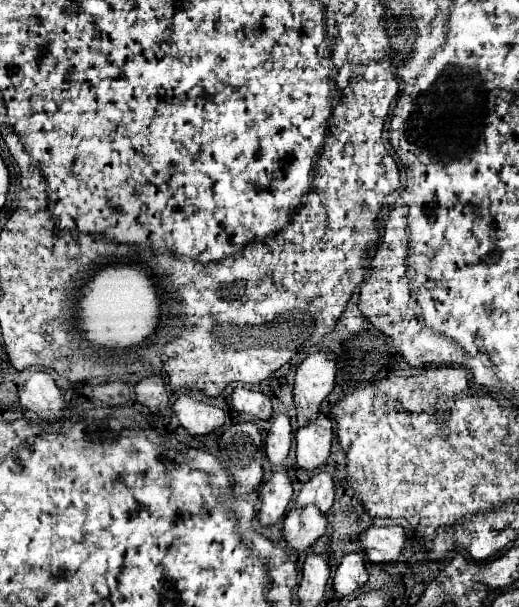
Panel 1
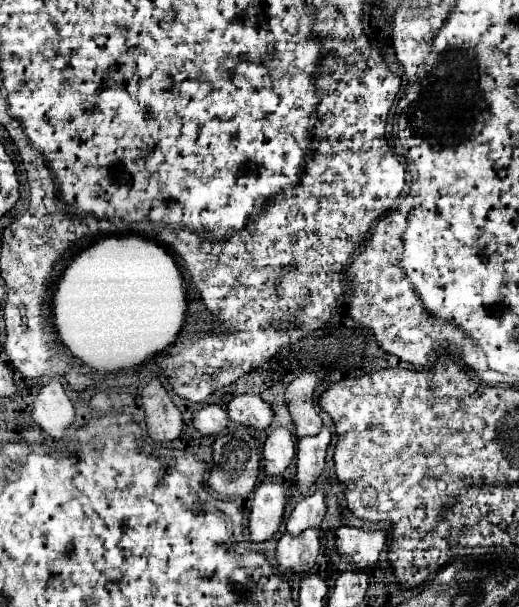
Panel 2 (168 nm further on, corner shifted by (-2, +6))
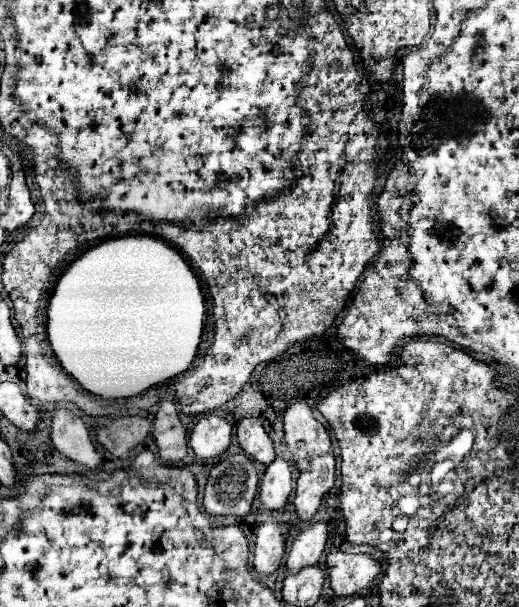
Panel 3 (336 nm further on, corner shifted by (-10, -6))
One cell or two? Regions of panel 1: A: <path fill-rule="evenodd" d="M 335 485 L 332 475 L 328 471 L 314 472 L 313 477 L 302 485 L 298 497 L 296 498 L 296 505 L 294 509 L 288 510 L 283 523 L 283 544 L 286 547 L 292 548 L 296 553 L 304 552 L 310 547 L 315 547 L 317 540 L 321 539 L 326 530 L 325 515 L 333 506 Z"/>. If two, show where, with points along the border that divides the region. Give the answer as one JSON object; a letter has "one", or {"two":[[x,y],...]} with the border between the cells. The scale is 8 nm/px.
{"A":{"two":[[297,507],[312,504],[325,514]]}}

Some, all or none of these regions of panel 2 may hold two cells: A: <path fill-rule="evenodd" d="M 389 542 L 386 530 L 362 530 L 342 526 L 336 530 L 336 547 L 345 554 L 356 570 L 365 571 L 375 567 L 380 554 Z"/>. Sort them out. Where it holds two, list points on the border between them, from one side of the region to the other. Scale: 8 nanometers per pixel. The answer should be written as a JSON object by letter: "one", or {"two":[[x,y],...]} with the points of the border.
{"A":"one"}

